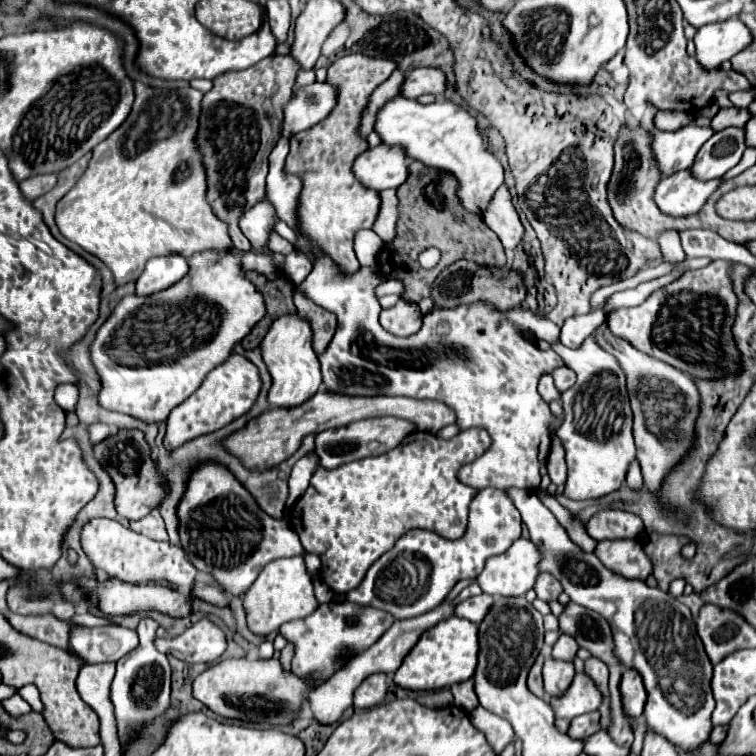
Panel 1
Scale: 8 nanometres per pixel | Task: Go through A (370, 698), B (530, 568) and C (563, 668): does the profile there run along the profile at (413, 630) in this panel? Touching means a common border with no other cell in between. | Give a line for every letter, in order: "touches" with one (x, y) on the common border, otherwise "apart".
A: touches (360, 683)
B: touches (478, 585)
C: apart

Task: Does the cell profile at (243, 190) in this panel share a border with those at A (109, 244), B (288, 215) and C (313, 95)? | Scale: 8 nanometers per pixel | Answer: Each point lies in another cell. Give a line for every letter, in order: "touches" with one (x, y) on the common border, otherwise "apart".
A: touches (206, 177)
B: touches (268, 164)
C: touches (283, 114)

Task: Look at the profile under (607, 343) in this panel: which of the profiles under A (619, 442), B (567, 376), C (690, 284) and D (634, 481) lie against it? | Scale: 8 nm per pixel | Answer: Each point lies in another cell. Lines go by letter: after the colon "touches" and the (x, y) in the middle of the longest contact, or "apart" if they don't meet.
A: touches (626, 393)
B: apart
C: touches (646, 353)
D: touches (640, 470)

